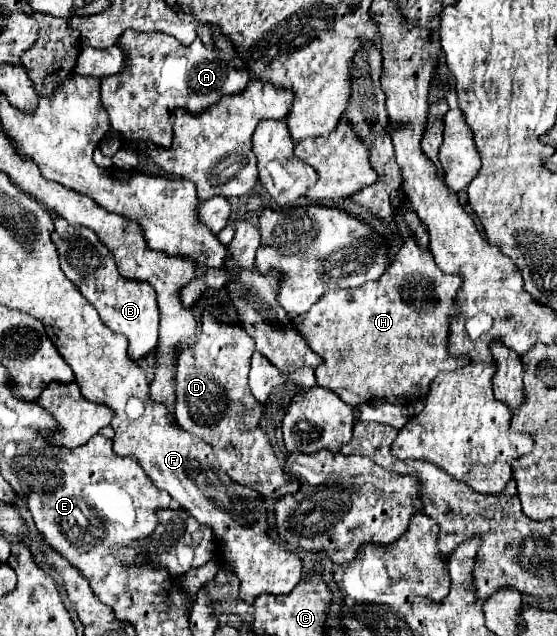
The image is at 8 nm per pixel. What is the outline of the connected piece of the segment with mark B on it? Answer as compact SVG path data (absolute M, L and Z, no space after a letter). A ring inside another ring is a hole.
M62 216L56 218L52 242L58 250L60 268L68 280L72 280L82 296L98 310L102 322L116 332L122 332L130 342L130 358L140 360L158 342L158 302L156 292L148 282L128 280L118 274L112 252L100 242L94 230L86 226L68 224Z

